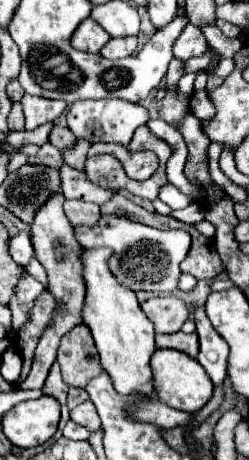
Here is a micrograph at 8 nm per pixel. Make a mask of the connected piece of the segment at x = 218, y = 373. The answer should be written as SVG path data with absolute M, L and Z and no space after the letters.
M197 307L193 317L195 317L195 323L197 323L197 335L199 335L199 355L197 355L197 361L203 365L203 369L209 375L209 379L213 381L213 385L223 385L223 381L227 377L225 367L227 367L229 347L217 335L217 331L211 327L203 307Z

